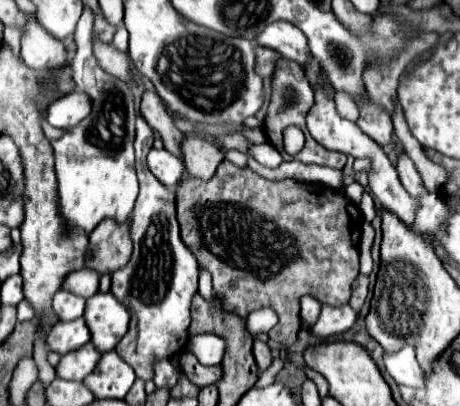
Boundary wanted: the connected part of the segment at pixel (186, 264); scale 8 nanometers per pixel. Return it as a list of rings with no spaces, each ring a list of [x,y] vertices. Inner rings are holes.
[[[139,114],[135,128],[135,172],[139,178],[139,196],[129,224],[133,256],[125,268],[111,274],[111,294],[131,312],[129,330],[117,344],[115,352],[127,360],[139,378],[151,380],[153,362],[159,358],[171,358],[189,338],[189,306],[193,294],[197,292],[199,264],[197,258],[181,244],[175,218],[175,192],[163,186],[145,164],[145,156],[153,146],[153,128]]]

